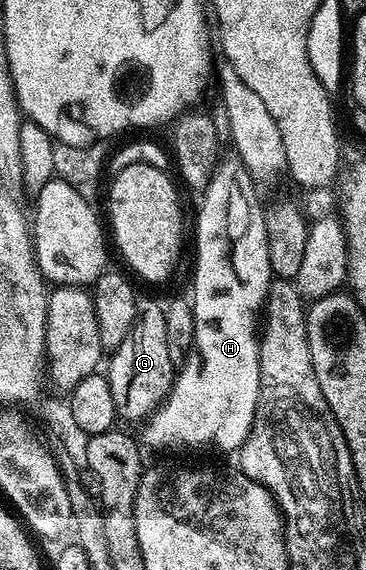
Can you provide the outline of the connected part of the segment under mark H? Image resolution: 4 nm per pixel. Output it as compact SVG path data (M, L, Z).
M237 157L232 159L222 158L213 168L213 175L209 178L209 184L200 192L201 204L197 207L197 256L193 259L193 316L195 317L195 333L193 334L192 350L197 351L197 376L192 379L189 375L178 374L173 381L173 388L169 395L161 403L160 407L144 420L139 439L146 448L154 447L157 451L173 451L176 447L218 447L221 451L236 452L245 443L249 430L255 417L255 409L259 401L259 389L261 388L261 344L259 342L259 316L262 314L265 301L269 297L269 284L275 276L271 269L269 250L267 249L267 229L265 228L265 213L262 200L257 200L257 191L253 188L255 179L249 174L247 168Z

